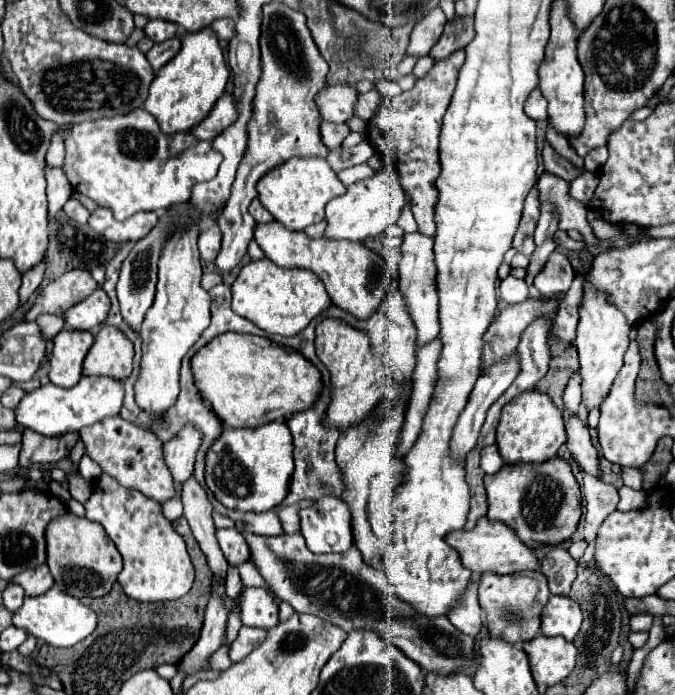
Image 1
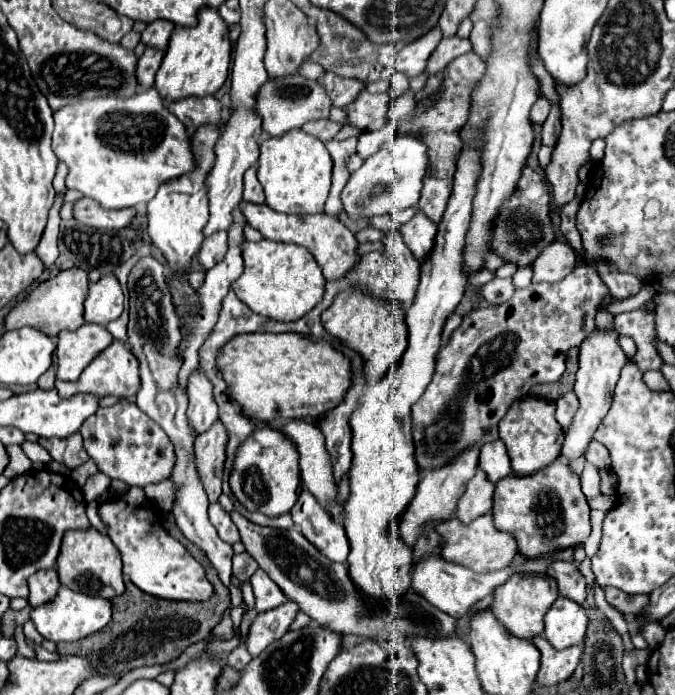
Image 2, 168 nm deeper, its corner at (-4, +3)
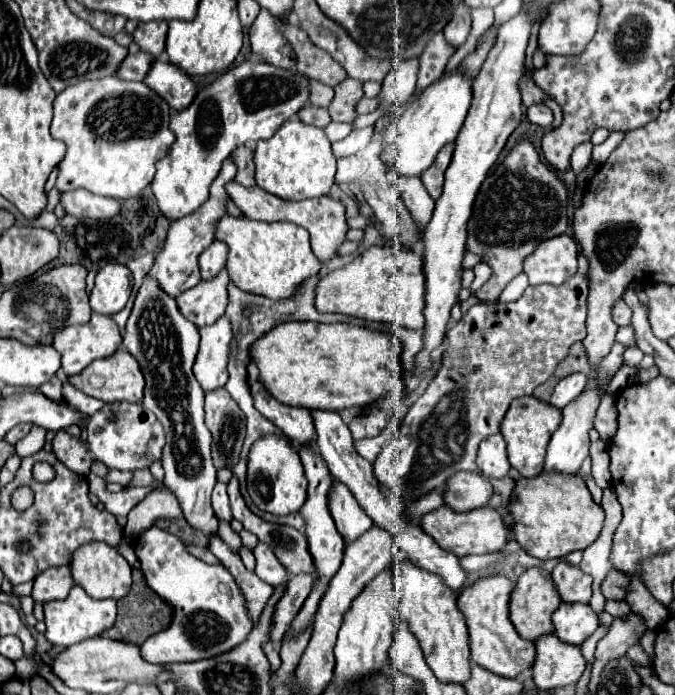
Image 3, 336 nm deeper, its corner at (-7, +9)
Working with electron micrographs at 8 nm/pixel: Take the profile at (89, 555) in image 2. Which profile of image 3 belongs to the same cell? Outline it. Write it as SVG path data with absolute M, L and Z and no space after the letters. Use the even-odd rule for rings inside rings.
M99 542L85 544L83 548L79 548L79 552L75 552L71 562L71 574L75 584L83 586L85 592L95 600L105 600L105 598L119 600L127 596L131 588L131 566L127 564L127 560L115 548Z

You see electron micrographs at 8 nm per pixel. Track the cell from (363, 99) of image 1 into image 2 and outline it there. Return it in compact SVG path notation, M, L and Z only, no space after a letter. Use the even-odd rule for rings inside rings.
M326 72L318 82L328 90L328 96L332 98L336 108L346 108L348 104L352 104L360 96L360 92L366 88L366 84L360 80L340 78L332 72Z

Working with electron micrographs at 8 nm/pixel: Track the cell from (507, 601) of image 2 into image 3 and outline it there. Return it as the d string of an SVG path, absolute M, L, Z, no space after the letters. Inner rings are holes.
M529 568L519 576L519 580L515 584L515 590L511 596L511 622L515 624L517 632L523 638L535 642L539 636L547 636L547 634L555 632L551 614L559 608L559 604L561 604L561 598L555 592L551 574L545 568Z

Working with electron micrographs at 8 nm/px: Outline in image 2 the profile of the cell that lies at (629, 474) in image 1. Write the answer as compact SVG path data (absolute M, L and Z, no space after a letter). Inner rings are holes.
M596 440L590 442L590 448L586 452L586 460L598 468L612 468L612 460L610 460L608 450L604 446L600 446L600 442L596 442Z

